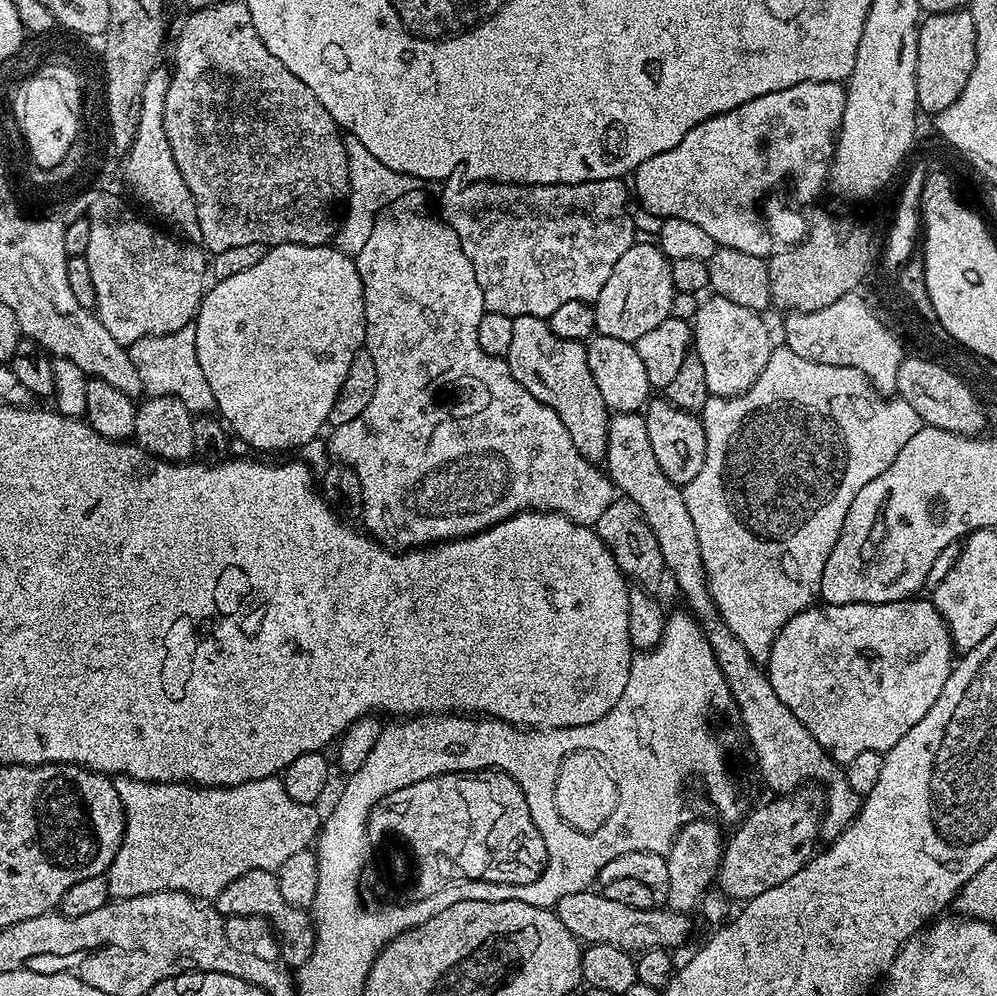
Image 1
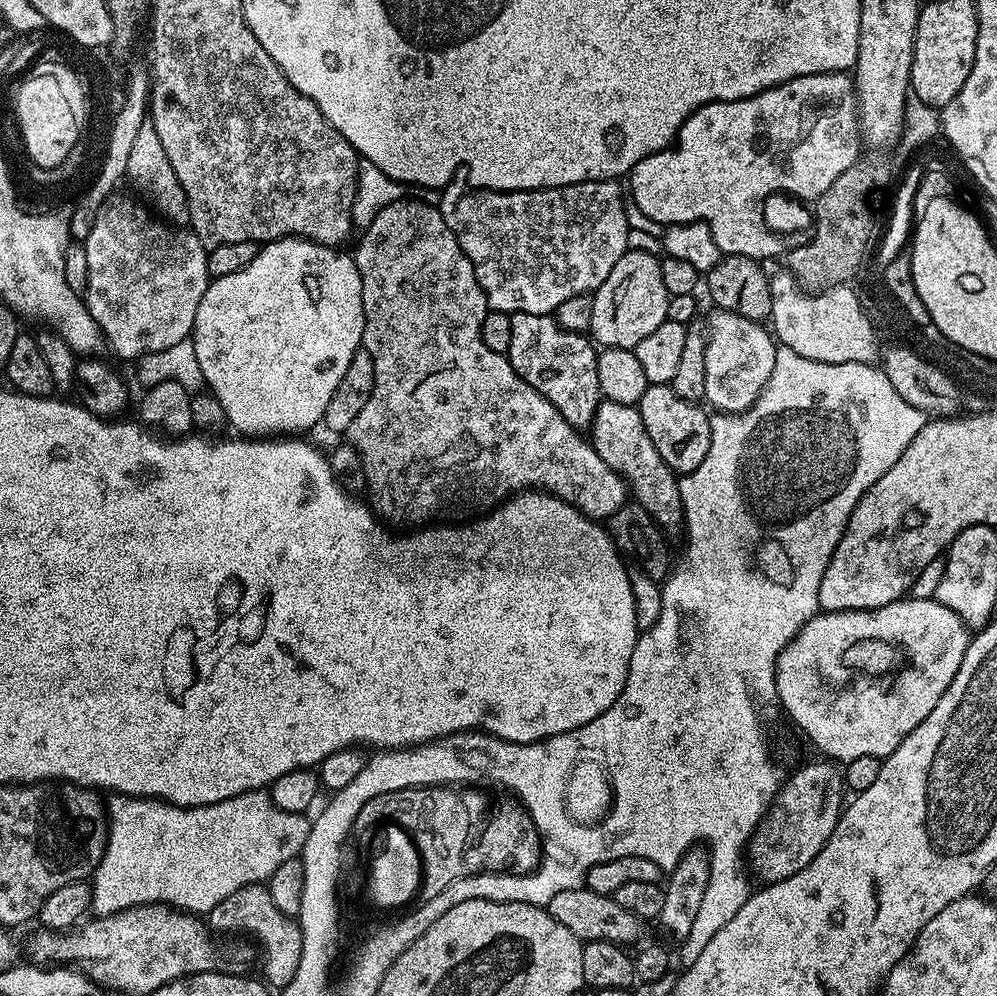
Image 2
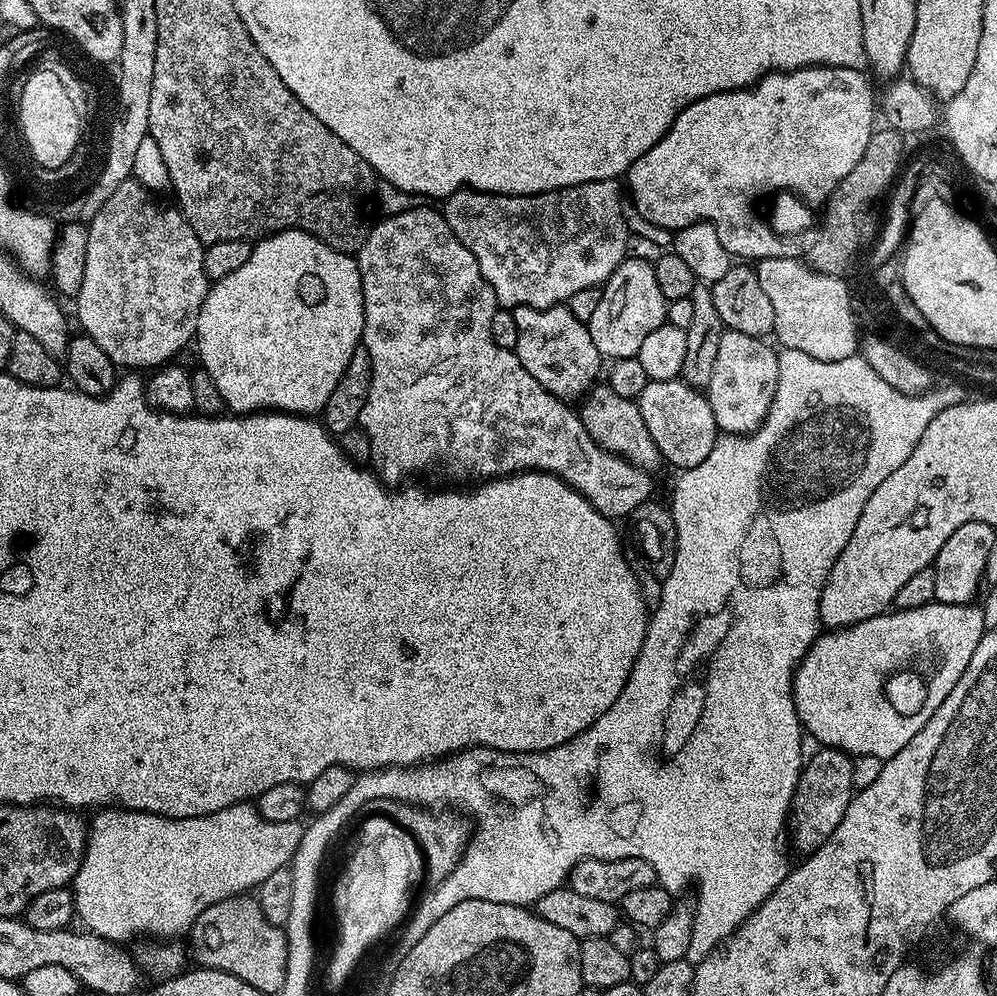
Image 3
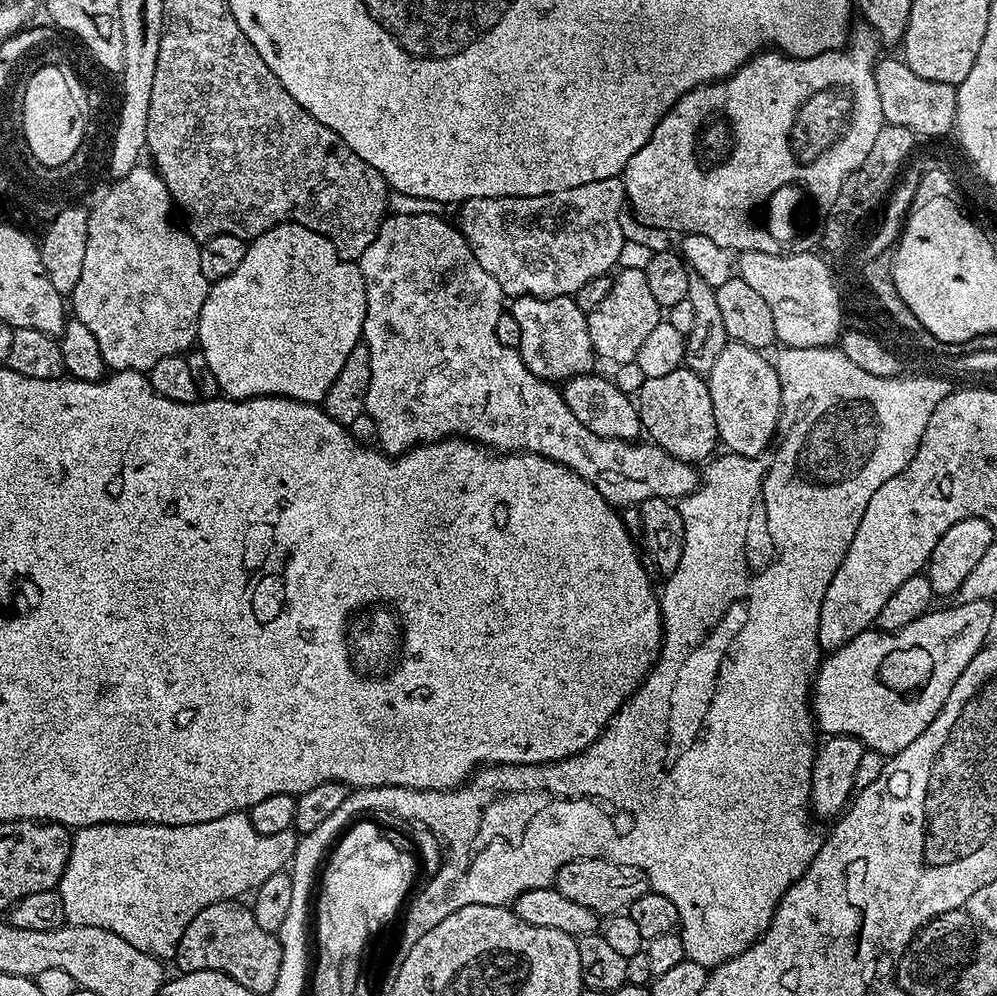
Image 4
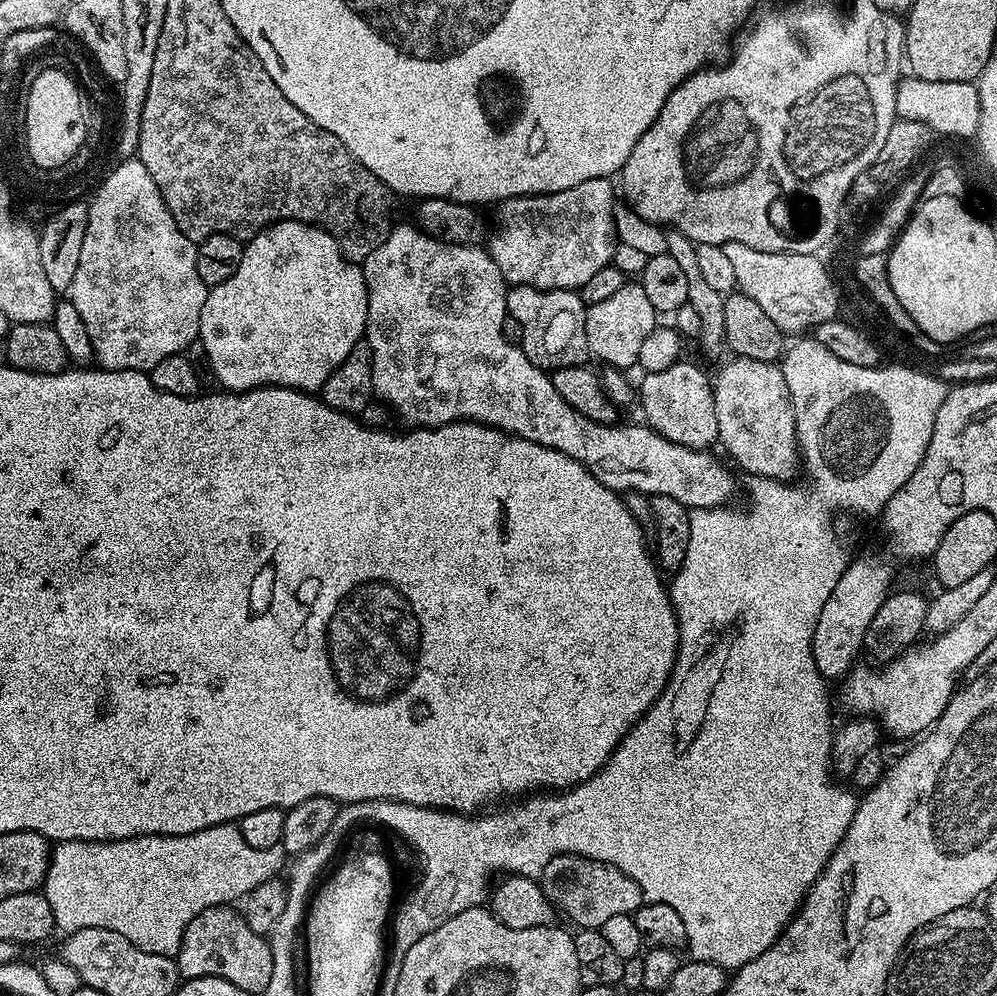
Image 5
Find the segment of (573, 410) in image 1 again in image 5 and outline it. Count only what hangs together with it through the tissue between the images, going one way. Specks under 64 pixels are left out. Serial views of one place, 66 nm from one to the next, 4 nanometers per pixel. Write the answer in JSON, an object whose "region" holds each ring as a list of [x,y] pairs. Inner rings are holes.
{"region":[[[517,284],[508,290],[508,314],[518,320],[522,326],[522,340],[520,347],[523,348],[526,358],[534,362],[534,366],[545,370],[555,370],[562,367],[574,367],[583,365],[590,353],[586,342],[586,314],[588,309],[579,291],[567,288],[566,290],[542,290],[531,286]]]}

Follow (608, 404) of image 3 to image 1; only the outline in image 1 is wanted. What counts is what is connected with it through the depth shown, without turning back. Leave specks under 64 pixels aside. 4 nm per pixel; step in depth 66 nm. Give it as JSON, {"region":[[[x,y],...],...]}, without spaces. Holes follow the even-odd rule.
{"region":[[[638,412],[615,413],[608,422],[607,430],[607,454],[604,459],[606,472],[609,480],[627,499],[637,503],[642,510],[643,517],[646,518],[647,525],[654,532],[655,541],[658,542],[659,550],[662,551],[662,558],[665,569],[673,576],[682,596],[686,599],[689,613],[696,618],[700,624],[709,646],[713,650],[722,674],[725,676],[729,688],[731,701],[735,706],[737,715],[744,713],[744,704],[748,708],[764,708],[760,700],[764,700],[764,684],[767,684],[767,673],[757,664],[755,657],[751,656],[748,650],[739,642],[737,636],[728,626],[726,626],[720,613],[713,602],[713,596],[709,592],[708,579],[706,578],[704,563],[702,562],[701,546],[698,543],[698,534],[695,533],[694,522],[691,521],[690,510],[686,507],[686,500],[683,489],[672,482],[662,473],[661,466],[658,465],[658,458],[651,449],[650,436],[647,433],[646,422],[643,415]]]}

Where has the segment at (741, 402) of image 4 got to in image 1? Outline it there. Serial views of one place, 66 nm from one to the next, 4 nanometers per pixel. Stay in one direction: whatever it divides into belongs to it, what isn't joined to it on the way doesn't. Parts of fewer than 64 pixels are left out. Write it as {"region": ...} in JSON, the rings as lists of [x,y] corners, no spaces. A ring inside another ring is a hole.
{"region":[[[715,294],[709,295],[709,297],[709,300],[706,300],[706,298],[700,300],[700,305],[696,311],[696,319],[691,321],[690,324],[692,339],[694,341],[694,355],[696,355],[698,358],[702,358],[702,367],[706,369],[706,386],[708,387],[708,391],[711,393],[711,395],[726,397],[740,396],[746,390],[750,390],[750,386],[756,381],[758,374],[762,374],[762,370],[766,366],[766,362],[772,353],[774,341],[768,337],[768,328],[766,325],[764,325],[763,320],[765,317],[761,315],[761,313],[750,310],[746,306],[737,306],[735,302],[730,302],[730,298],[722,298],[721,296],[717,296]]]}

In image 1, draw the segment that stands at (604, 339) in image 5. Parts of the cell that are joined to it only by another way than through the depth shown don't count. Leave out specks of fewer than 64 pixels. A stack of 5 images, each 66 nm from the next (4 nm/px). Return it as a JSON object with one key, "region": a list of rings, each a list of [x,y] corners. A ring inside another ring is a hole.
{"region":[[[633,242],[614,262],[614,270],[610,270],[610,278],[606,278],[606,286],[602,286],[602,294],[594,302],[596,309],[596,332],[602,336],[635,342],[642,338],[658,322],[669,319],[670,302],[676,297],[676,287],[670,278],[671,263],[655,243],[640,244]]]}

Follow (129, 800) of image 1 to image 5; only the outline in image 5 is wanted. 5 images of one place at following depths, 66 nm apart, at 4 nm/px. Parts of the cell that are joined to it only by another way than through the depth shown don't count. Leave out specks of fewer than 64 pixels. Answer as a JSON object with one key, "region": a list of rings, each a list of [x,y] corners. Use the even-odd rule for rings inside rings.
{"region":[[[229,822],[181,836],[131,836],[125,840],[66,840],[51,849],[48,873],[42,885],[46,902],[54,910],[54,922],[61,933],[78,930],[114,930],[126,942],[150,954],[175,958],[182,946],[186,926],[207,908],[219,908],[243,901],[254,886],[277,879],[284,868],[283,847],[254,850],[242,838],[239,827]]]}

